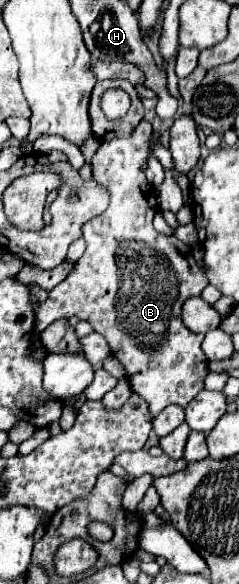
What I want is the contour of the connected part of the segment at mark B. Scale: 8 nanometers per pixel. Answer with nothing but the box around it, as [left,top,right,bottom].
[33,121,209,417]

